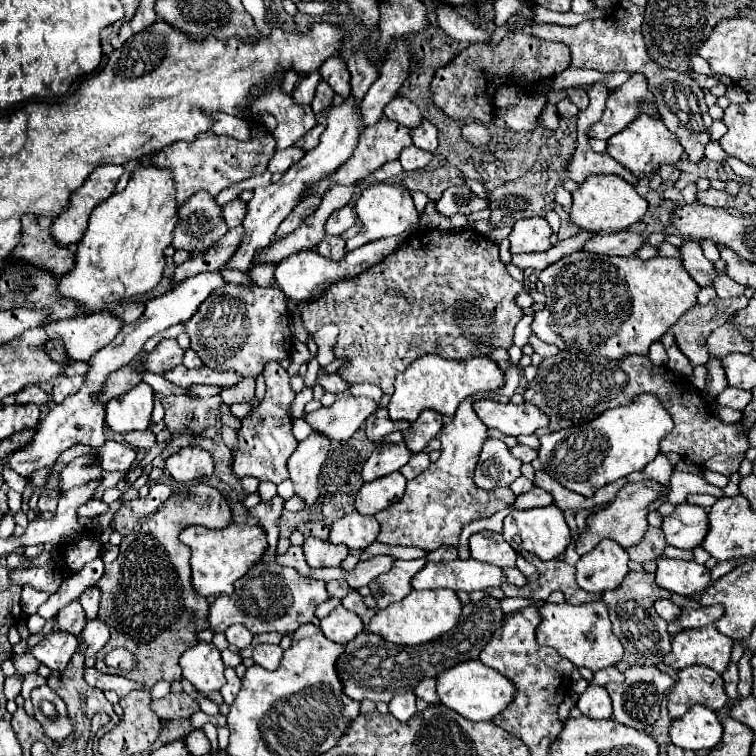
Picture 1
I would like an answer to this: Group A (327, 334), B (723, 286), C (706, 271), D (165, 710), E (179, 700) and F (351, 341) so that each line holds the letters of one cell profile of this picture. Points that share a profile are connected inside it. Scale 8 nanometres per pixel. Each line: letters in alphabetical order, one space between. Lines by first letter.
A
B
C
D E
F

